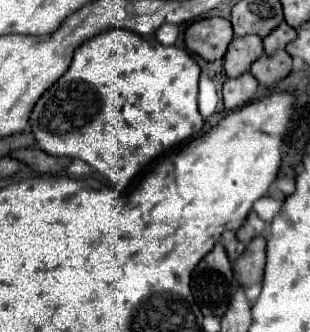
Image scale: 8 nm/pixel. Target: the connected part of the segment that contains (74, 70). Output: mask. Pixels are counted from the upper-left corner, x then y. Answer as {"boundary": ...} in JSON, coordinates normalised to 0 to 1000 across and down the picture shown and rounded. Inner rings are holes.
{"boundary":[[[358,84],[319,108],[306,108],[300,120],[274,127],[268,139],[255,139],[242,151],[242,169],[235,169],[235,187],[223,199],[223,211],[126,295],[126,307],[113,313],[106,337],[100,337],[100,392],[106,392],[106,410],[119,422],[119,434],[165,470],[216,470],[216,476],[255,476],[268,488],[281,488],[287,500],[300,500],[300,512],[326,524],[348,548],[371,557],[371,566],[397,572],[410,566],[410,554],[442,530],[442,512],[455,518],[494,476],[519,470],[526,458],[552,452],[558,440],[577,440],[590,428],[603,428],[610,416],[635,416],[648,404],[648,386],[661,373],[655,349],[642,343],[635,331],[635,253],[642,253],[642,223],[648,223],[648,205],[642,193],[584,145],[571,139],[519,139],[494,108],[442,108],[416,90],[390,90],[390,84]]]}

